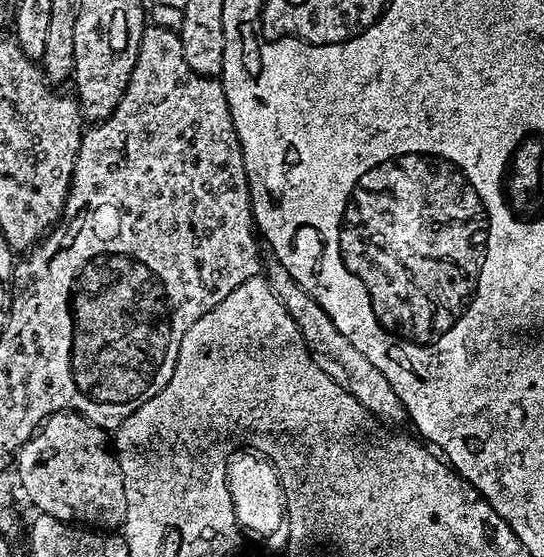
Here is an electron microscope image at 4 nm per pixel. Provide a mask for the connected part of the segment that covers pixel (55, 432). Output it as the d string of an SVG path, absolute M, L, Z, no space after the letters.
M55 413L43 422L35 436L23 444L17 454L17 470L22 481L22 492L36 505L39 513L48 513L68 523L94 527L99 531L115 531L126 519L125 479L121 475L118 456L113 452L102 428L91 424L77 413Z

